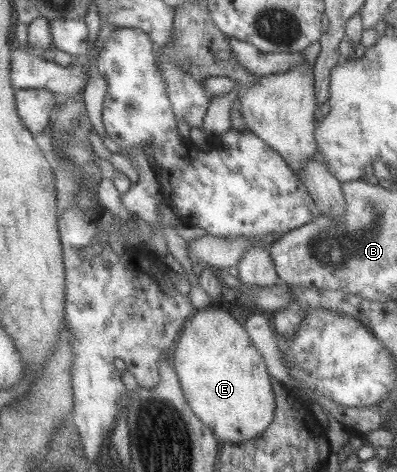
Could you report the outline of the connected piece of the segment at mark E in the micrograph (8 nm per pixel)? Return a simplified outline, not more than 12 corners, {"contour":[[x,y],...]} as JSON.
{"contour":[[213,303],[172,360],[222,443],[267,432],[273,376],[246,326]]}

